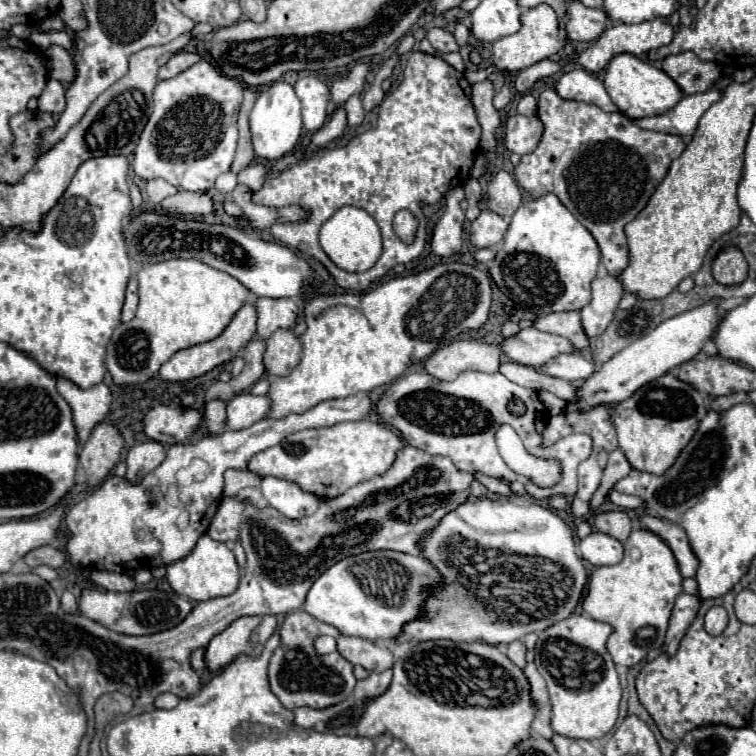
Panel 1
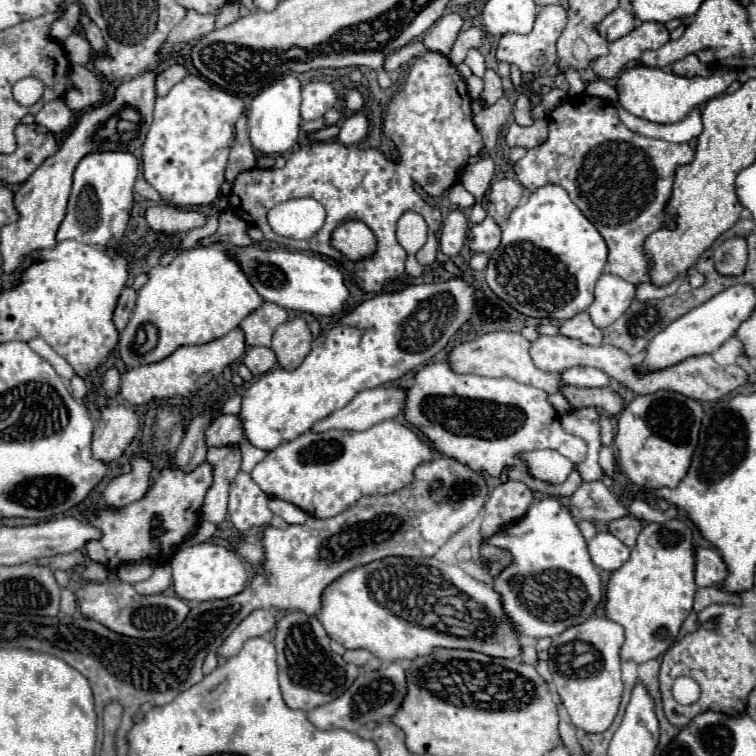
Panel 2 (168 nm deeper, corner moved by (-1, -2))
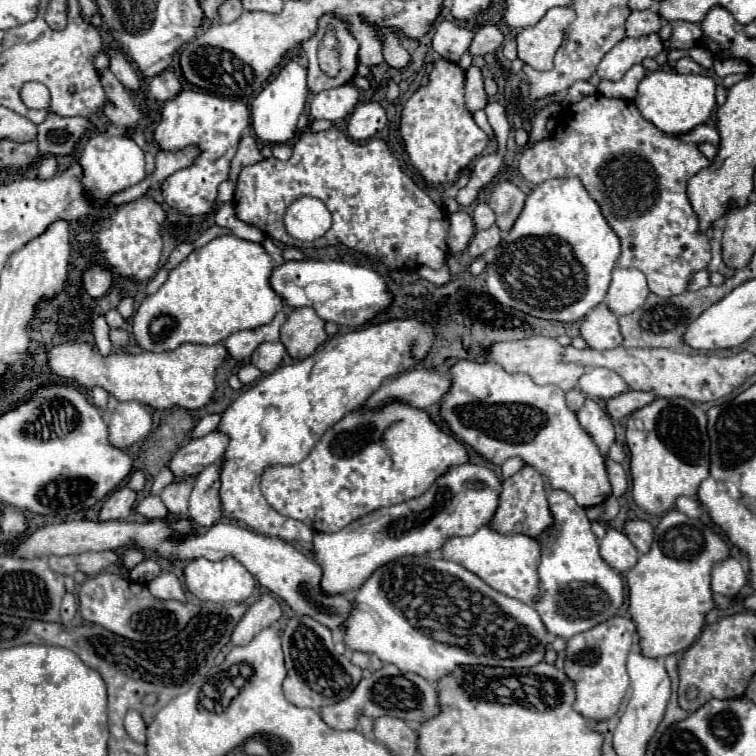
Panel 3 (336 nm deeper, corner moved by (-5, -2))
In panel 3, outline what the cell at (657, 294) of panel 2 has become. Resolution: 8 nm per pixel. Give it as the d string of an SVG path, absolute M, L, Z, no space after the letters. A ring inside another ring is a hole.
M706 269L694 273L694 281L690 281L690 289L692 289L692 291L702 289L702 287L708 287L708 285L710 285L710 273L708 273Z

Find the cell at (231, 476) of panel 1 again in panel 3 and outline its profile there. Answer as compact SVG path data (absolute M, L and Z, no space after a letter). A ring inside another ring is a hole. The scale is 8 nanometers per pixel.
M210 465L206 467L194 481L194 489L190 495L190 507L188 507L188 517L198 525L198 527L212 527L214 523L220 521L222 511L220 511L220 501L218 501L218 481L220 465Z

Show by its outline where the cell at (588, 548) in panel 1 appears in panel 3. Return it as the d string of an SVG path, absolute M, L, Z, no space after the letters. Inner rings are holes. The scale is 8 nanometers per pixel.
M608 529L608 533L600 541L600 555L616 571L632 569L640 557L640 553L632 545L632 541L616 529Z

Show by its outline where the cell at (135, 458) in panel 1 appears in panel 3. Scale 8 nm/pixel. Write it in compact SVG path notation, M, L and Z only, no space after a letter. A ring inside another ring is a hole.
M122 487L122 489L116 489L108 499L106 503L102 505L100 513L98 513L98 519L100 521L114 521L114 519L126 519L132 505L136 501L136 491L132 491L130 487Z

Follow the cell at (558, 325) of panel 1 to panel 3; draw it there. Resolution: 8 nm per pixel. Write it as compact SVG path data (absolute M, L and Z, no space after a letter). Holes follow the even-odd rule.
M600 303L586 315L580 333L592 349L614 349L622 345L618 319L606 303Z

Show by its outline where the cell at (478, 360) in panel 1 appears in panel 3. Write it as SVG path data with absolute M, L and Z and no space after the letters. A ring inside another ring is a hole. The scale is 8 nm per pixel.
M536 335L530 339L522 339L522 341L504 341L498 343L490 349L488 357L490 361L502 365L508 373L528 373L530 377L534 377L534 383L538 385L558 385L564 391L570 391L578 385L578 379L586 373L586 367L580 363L568 363L564 359L564 351L566 347L560 345L556 339L552 337L544 337L544 335Z

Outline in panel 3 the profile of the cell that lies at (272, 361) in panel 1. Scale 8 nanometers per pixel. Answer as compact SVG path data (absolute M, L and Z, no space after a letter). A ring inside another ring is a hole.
M298 307L290 313L280 331L280 341L286 345L292 359L310 357L326 339L324 331L326 321L316 315L312 307ZM318 327L320 327L320 343L318 343Z

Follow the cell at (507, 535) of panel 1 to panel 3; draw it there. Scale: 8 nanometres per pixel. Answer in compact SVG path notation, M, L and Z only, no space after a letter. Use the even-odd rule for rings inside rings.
M554 489L548 503L554 515L554 527L550 535L546 533L538 537L542 545L538 573L544 595L536 603L536 611L542 617L548 633L570 639L576 633L584 633L618 613L618 609L624 605L624 581L602 559L598 539L590 529L590 519L586 517L586 509L582 509L574 497L562 489Z

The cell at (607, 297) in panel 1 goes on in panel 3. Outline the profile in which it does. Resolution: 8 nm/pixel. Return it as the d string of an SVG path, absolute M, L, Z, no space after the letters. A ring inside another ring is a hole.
M616 267L612 275L610 289L606 293L606 303L614 315L628 315L640 309L650 295L646 277L638 269Z

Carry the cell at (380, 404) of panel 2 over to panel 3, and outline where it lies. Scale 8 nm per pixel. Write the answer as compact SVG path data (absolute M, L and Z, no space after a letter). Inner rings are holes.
M412 369L392 379L392 383L382 385L366 405L382 405L388 399L400 399L418 409L426 409L434 403L440 403L452 385L450 375L442 375L430 369Z

